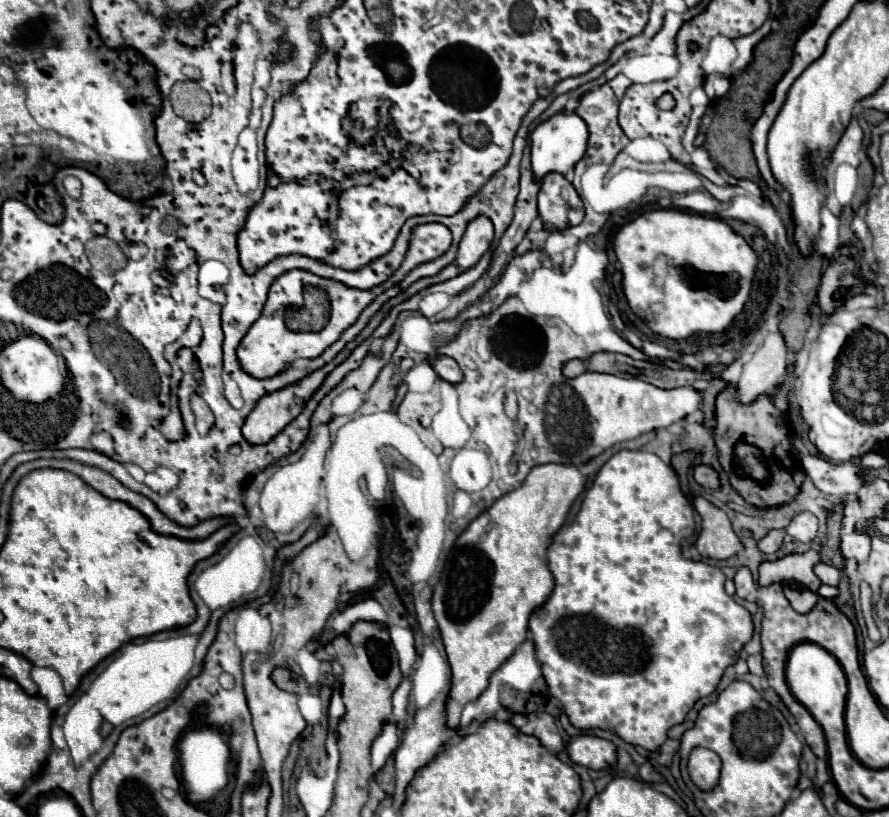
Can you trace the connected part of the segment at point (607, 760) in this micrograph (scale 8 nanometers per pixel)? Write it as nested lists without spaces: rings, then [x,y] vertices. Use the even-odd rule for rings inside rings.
[[[577,736],[567,746],[573,762],[587,766],[591,770],[603,770],[617,764],[617,748],[613,742],[597,736]]]

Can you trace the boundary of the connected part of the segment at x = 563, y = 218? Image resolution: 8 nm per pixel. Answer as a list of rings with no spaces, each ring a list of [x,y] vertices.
[[[551,172],[541,180],[539,214],[545,220],[545,228],[563,230],[577,226],[585,218],[585,206],[575,186],[563,174]]]

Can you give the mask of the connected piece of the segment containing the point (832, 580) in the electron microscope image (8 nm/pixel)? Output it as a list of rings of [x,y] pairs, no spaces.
[[[819,562],[819,564],[815,566],[815,574],[819,576],[819,580],[821,580],[823,584],[829,584],[829,586],[837,586],[839,580],[841,580],[841,570],[835,568],[835,566],[827,566],[827,564],[823,564],[823,562]]]

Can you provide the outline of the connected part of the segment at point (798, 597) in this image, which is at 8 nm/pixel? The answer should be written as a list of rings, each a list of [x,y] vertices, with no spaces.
[[[787,586],[785,594],[787,594],[791,606],[801,614],[809,612],[809,610],[815,606],[817,598],[819,598],[815,592],[807,590],[807,588],[793,588],[793,590],[791,590],[791,588]]]

